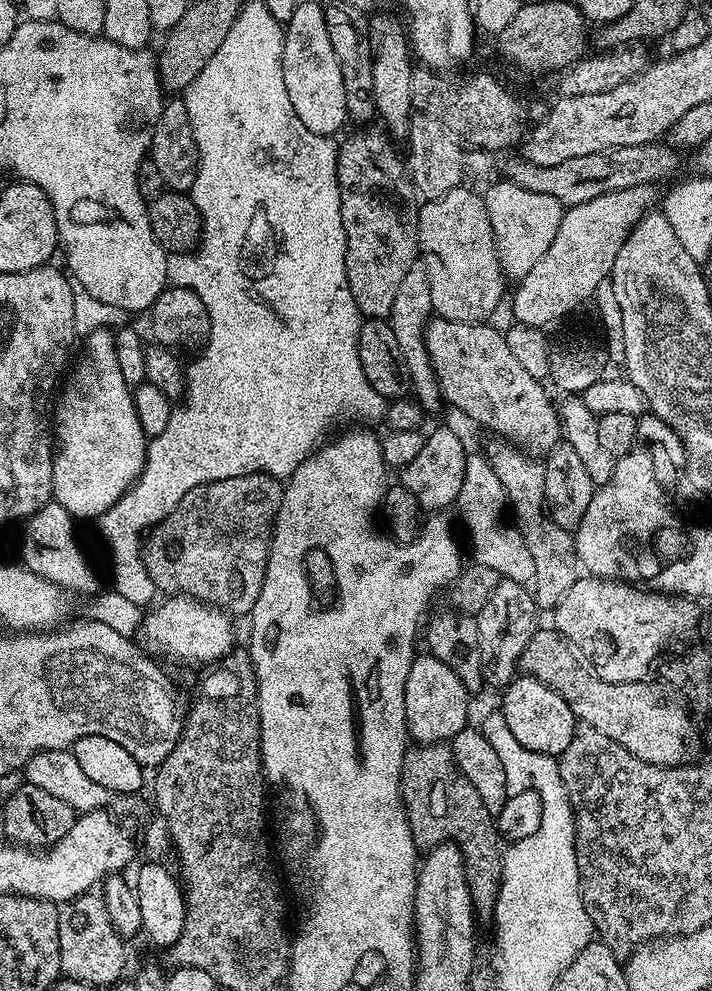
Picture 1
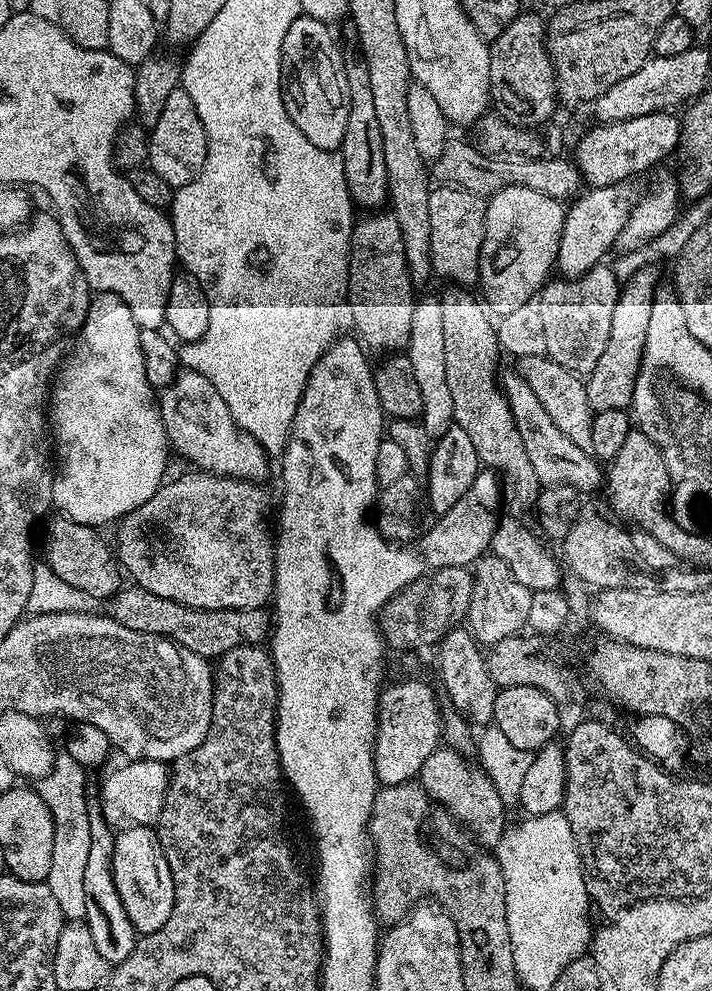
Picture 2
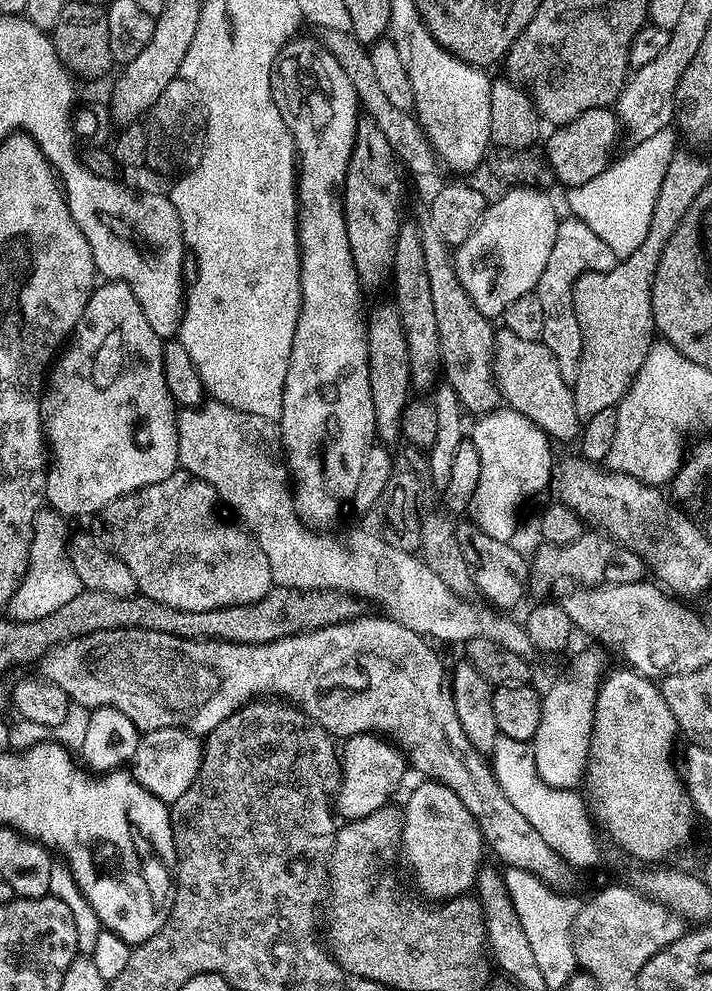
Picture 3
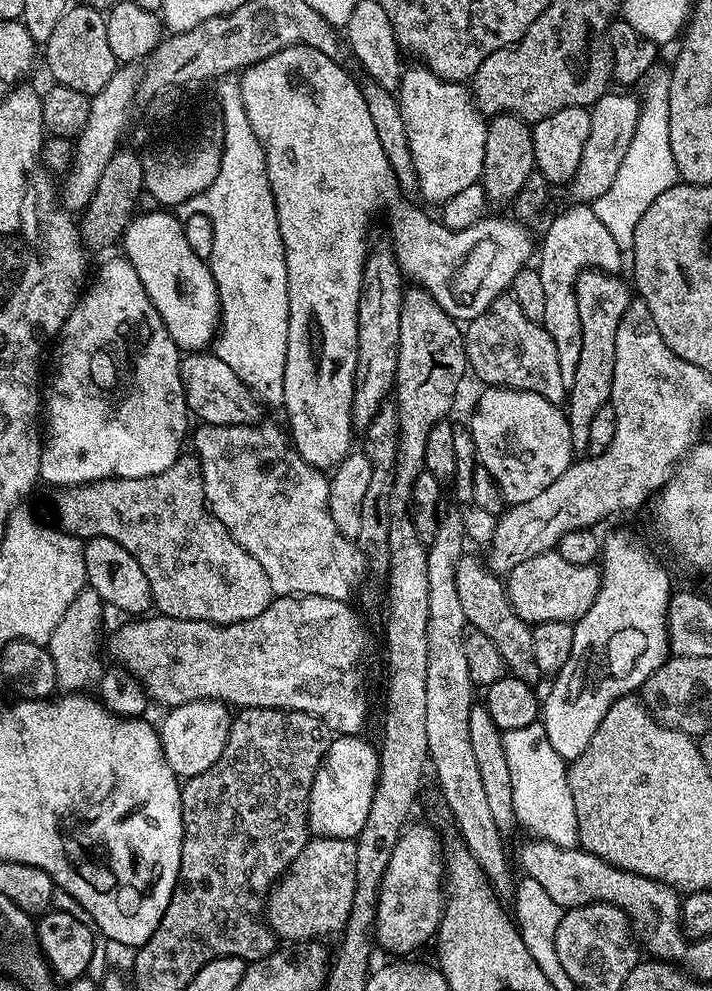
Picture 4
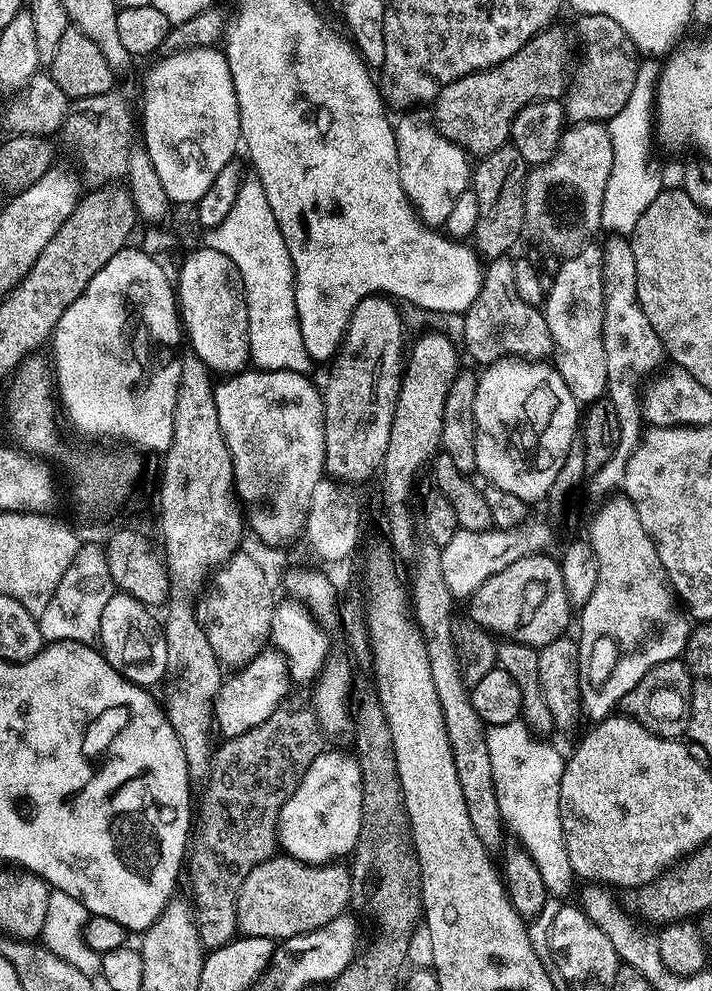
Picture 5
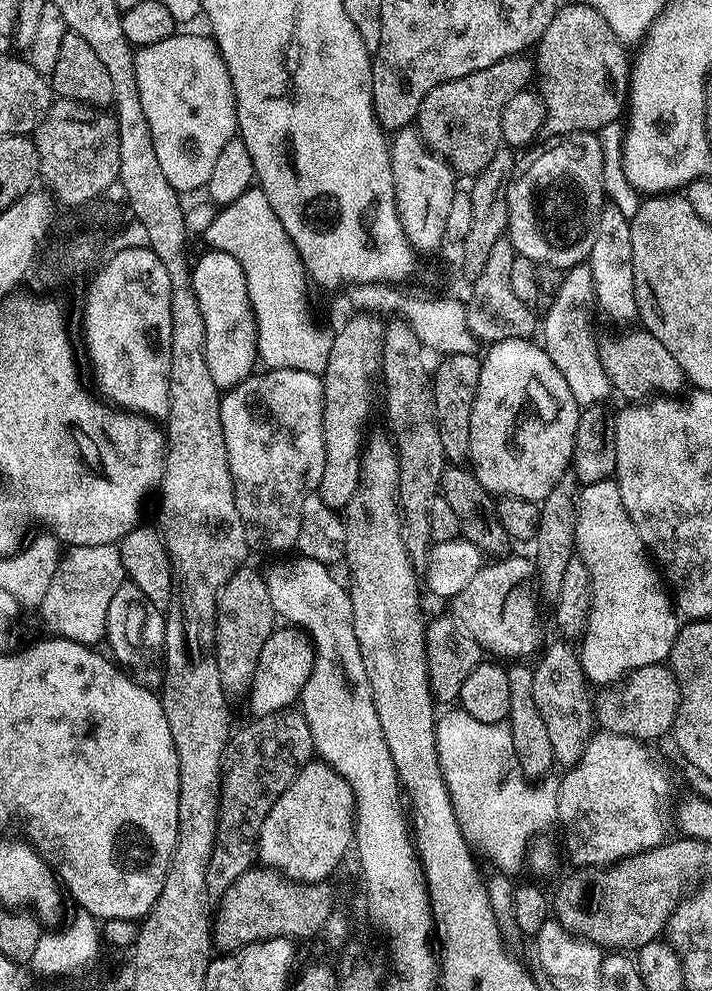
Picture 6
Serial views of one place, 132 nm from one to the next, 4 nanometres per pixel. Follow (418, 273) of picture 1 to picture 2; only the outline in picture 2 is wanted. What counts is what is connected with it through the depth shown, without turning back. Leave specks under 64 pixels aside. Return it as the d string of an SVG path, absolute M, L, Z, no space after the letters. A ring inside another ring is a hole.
M434 295L419 297L414 306L414 322L410 322L410 342L406 349L406 355L410 358L410 366L414 369L416 381L422 394L422 410L418 420L423 424L426 434L435 438L446 434L446 430L454 424L454 402L446 383L446 342L442 331L442 308L440 301Z

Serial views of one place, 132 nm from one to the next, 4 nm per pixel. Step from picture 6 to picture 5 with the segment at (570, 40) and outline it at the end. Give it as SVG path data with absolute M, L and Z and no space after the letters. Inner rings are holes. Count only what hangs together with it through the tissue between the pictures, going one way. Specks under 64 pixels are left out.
M603 14L581 15L580 40L584 43L584 61L580 64L580 77L571 81L566 93L566 116L569 121L595 120L607 122L626 106L634 90L638 65L638 51L626 30Z

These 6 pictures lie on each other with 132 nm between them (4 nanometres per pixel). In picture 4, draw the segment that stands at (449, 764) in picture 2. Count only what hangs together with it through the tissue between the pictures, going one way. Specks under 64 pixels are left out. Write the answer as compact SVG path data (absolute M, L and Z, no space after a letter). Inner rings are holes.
M412 822L405 827L398 838L398 846L394 846L394 854L390 854L390 866L386 866L386 874L382 874L382 886L378 894L376 925L374 940L388 952L412 952L424 943L431 941L440 925L444 913L444 860L445 845L440 845L440 836L428 824Z

